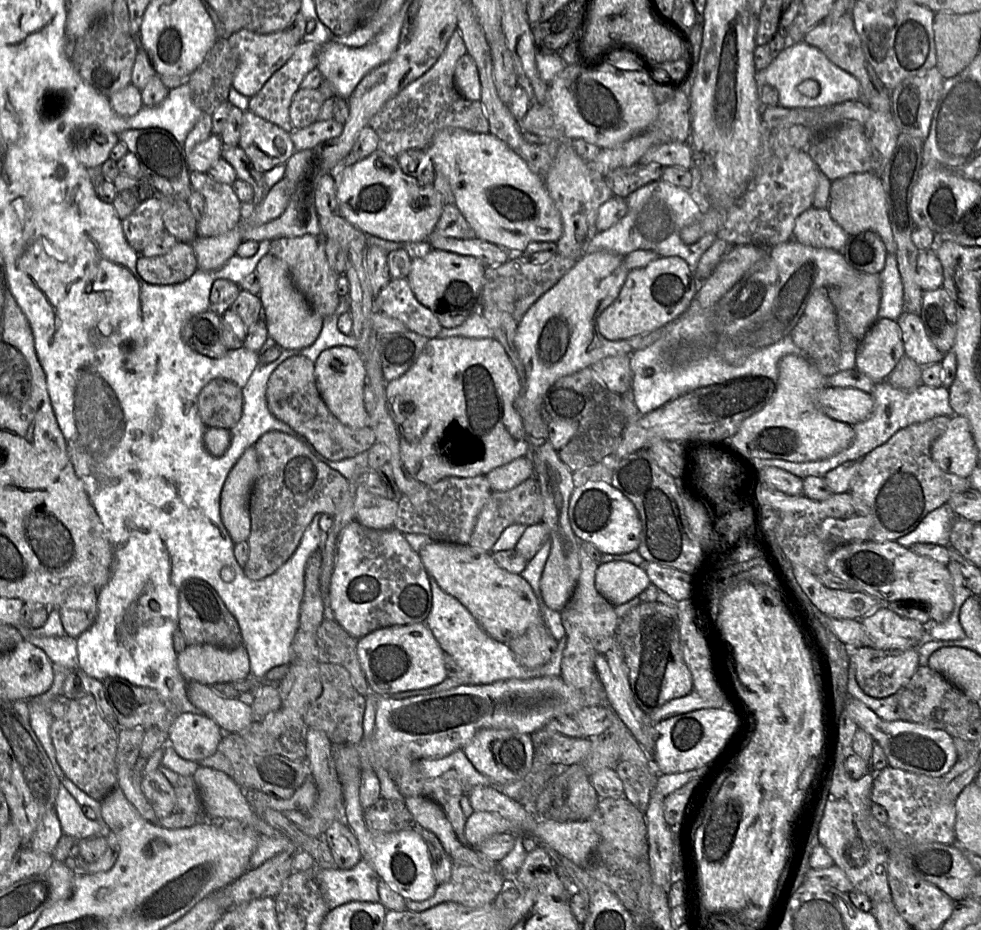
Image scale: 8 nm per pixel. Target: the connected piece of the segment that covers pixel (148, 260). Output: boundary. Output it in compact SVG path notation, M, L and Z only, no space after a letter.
M177 242L163 255L140 255L136 268L144 281L154 285L182 283L198 269L192 243L183 242Z

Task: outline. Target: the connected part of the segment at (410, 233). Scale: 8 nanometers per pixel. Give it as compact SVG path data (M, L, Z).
M377 150L358 163L344 168L341 172L331 171L335 180L339 216L366 235L405 244L427 241L438 223L444 203L433 185L424 185L416 178L406 174L395 157Z

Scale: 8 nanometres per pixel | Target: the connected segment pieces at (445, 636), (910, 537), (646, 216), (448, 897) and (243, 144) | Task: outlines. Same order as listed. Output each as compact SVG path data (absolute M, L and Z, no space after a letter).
M430 576L429 582L432 591L432 607L425 623L433 633L444 653L451 655L459 667L468 673L469 683L463 684L459 679L447 676L442 682L436 685L416 690L397 692L390 694L389 697L393 699L402 699L420 694L447 690L459 685L490 684L507 679L529 679L561 675L562 657L567 641L566 634L557 642L557 649L545 665L537 668L525 667L517 661L508 644L500 642L488 635L470 611L458 599L446 593L438 585L436 580Z
M945 503L928 513L912 532L898 538L896 542L906 548L916 543L949 546L950 531L956 517L951 507Z
M659 179L646 184L631 194L625 201L627 213L613 226L598 232L587 246L587 252L608 251L625 256L636 249L651 250L659 256L678 256L685 260L695 273L702 255L716 239L715 234L706 234L692 244L686 244L680 237L684 226L700 220L702 213L689 190Z
M452 861L451 877L444 884L437 885L432 896L425 900L406 900L406 909L424 911L444 902L456 902L471 908L480 908L494 902L503 886L504 876L500 872L485 872L470 865Z
M249 109L243 112L239 146L262 173L285 165L295 152L289 133Z

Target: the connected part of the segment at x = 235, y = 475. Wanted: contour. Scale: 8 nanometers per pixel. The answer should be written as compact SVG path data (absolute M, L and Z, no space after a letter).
M254 446L248 447L230 470L220 496L220 515L232 541L246 541L251 532L249 498L259 464Z

